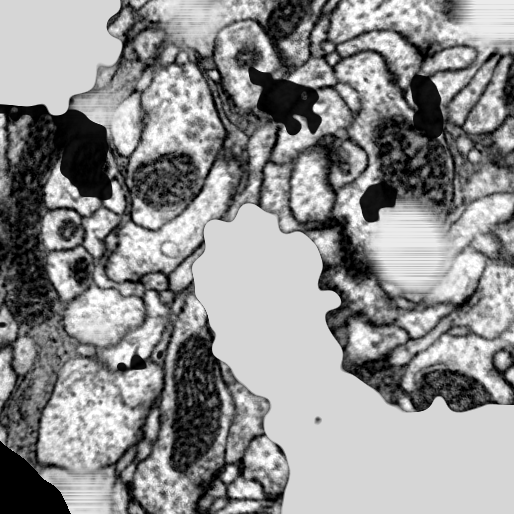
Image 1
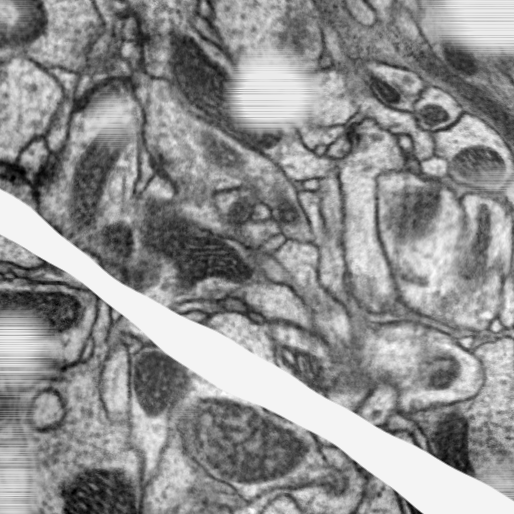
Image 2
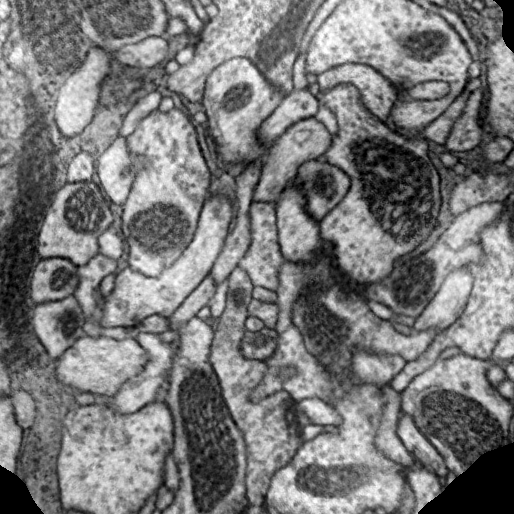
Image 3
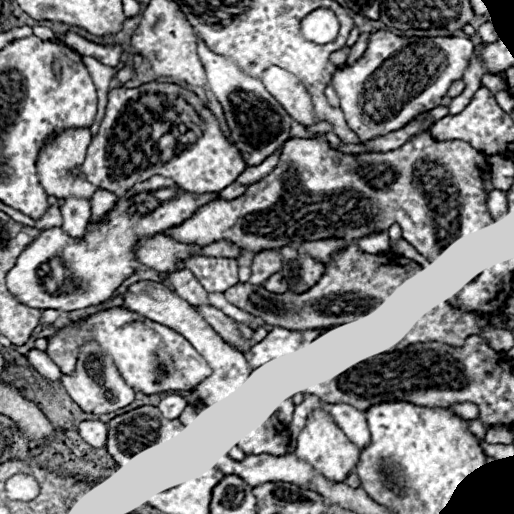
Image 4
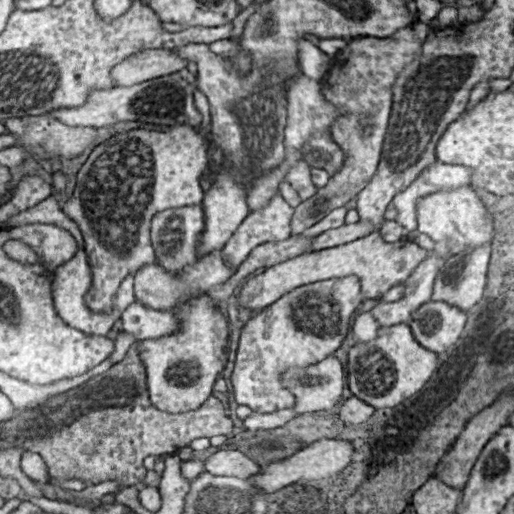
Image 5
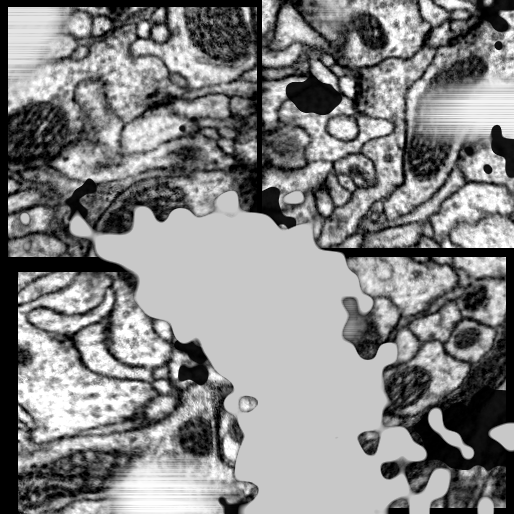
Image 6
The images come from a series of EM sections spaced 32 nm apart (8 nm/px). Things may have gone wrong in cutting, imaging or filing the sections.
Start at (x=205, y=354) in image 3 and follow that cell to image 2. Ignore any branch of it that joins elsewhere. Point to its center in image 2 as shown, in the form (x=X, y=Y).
(x=204, y=76)

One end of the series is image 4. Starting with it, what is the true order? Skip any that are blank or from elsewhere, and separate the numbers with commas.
4, 2, 5, 3, 1, 6

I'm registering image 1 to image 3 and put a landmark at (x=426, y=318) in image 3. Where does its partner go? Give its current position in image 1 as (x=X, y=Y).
(x=434, y=296)

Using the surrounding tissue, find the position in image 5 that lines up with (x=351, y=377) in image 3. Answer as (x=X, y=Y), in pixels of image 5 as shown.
(x=261, y=63)

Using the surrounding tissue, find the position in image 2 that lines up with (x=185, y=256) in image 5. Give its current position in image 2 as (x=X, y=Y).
(x=321, y=356)

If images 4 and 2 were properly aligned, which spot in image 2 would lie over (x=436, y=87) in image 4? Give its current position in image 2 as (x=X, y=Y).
(x=8, y=289)

